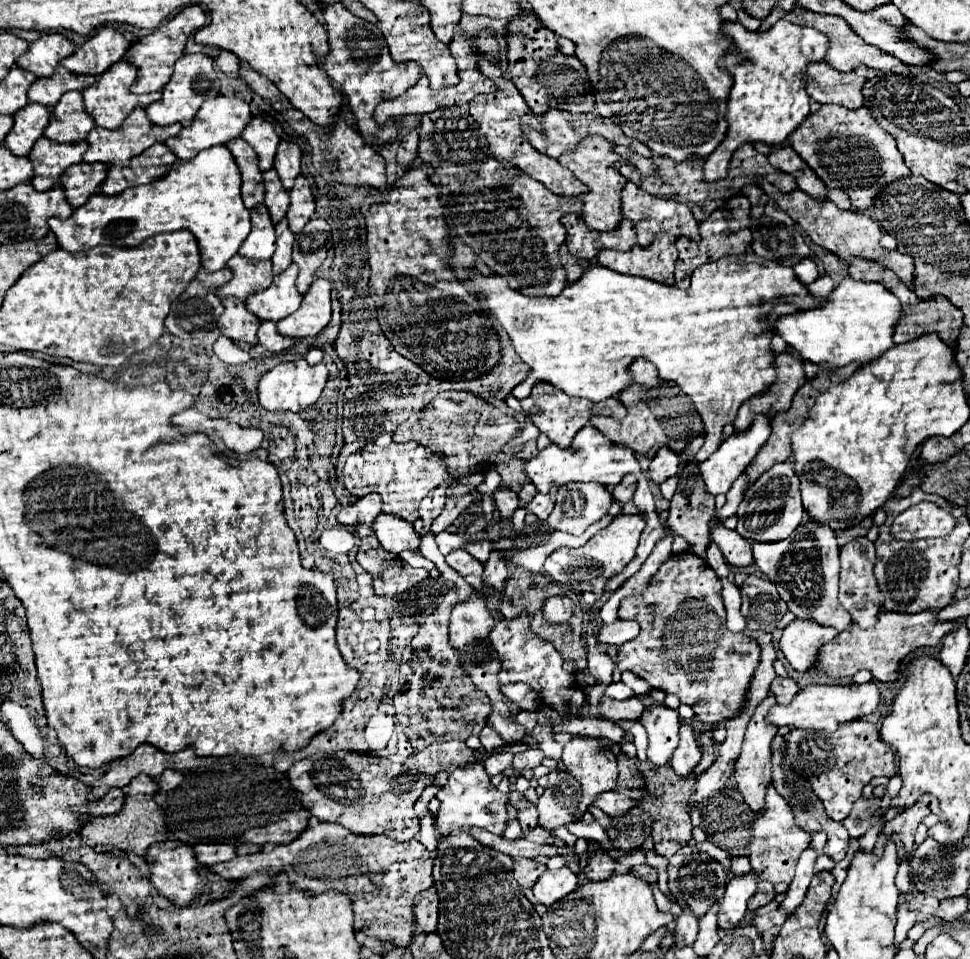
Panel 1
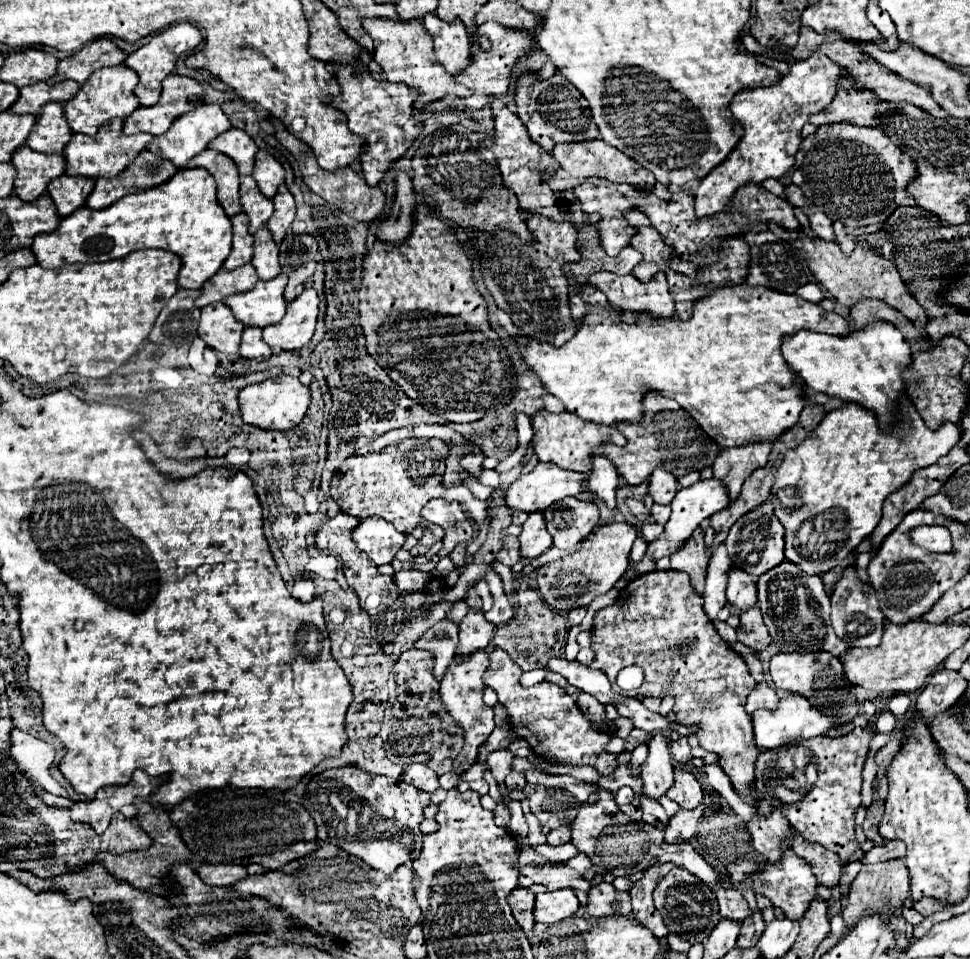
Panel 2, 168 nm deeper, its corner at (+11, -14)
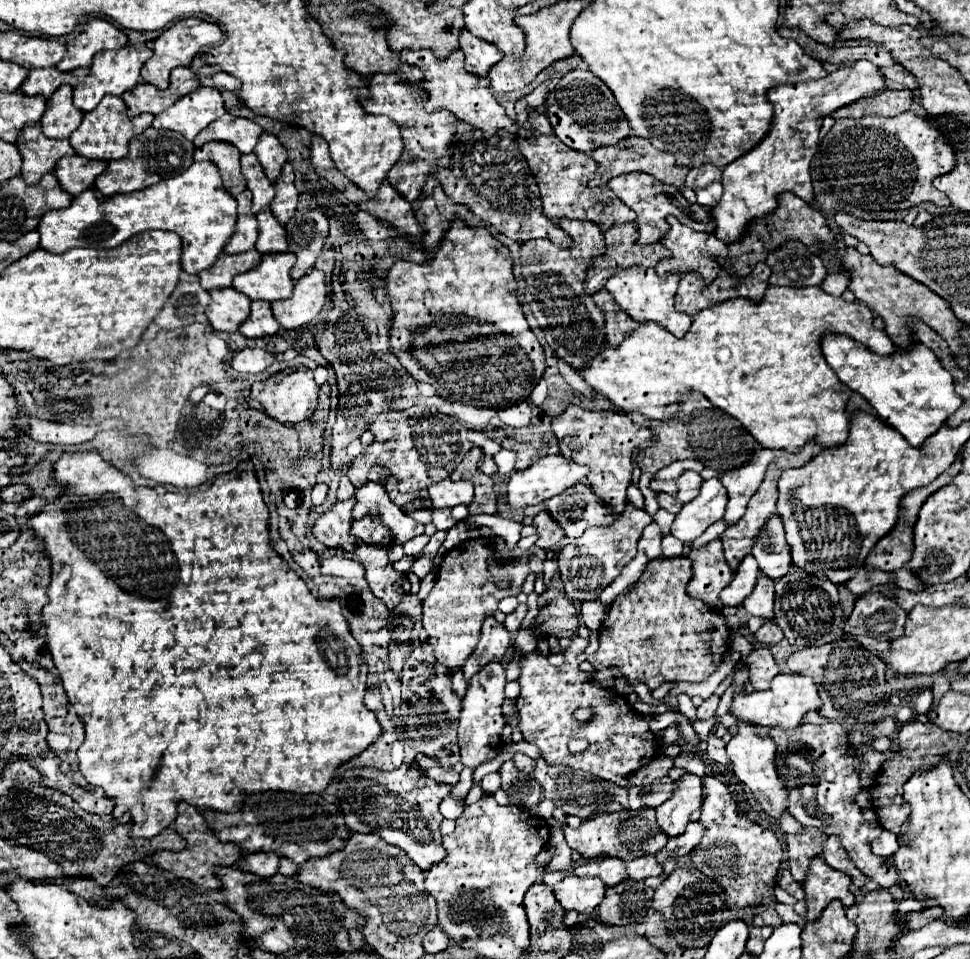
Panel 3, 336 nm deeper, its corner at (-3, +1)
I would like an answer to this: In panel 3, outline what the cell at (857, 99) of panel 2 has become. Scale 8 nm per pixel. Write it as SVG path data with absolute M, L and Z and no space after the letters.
M886 89L876 97L866 97L862 101L856 101L854 105L846 105L842 109L838 109L836 113L832 113L834 119L844 119L844 117L852 117L852 119L860 119L866 115L880 115L880 117L896 117L904 111L910 111L914 93L904 89L904 91L892 91Z

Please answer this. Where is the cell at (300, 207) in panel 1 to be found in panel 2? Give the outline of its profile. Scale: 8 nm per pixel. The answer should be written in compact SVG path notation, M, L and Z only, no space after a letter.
M280 184L276 196L274 196L274 214L268 220L268 230L272 232L272 238L280 244L286 236L286 232L290 230L292 222L296 216L296 202L294 196L290 194L290 190L286 188L286 184Z

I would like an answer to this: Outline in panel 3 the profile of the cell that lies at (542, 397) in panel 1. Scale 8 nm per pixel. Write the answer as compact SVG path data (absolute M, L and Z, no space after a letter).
M570 405L560 417L556 417L552 421L552 431L558 439L558 445L562 449L562 455L566 459L572 459L574 463L580 463L580 465L588 465L590 471L587 476L588 484L592 488L592 491L616 513L624 513L626 509L626 489L628 485L632 483L632 469L634 469L634 453L636 449L644 447L654 435L648 427L640 427L638 423L634 423L626 413L618 413L618 411L584 411L576 405Z

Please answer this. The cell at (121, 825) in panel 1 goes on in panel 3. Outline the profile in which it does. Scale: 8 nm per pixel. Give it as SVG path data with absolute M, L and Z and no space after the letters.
M180 803L178 805L178 819L176 819L176 831L186 839L188 847L180 853L172 853L172 851L158 851L154 855L154 861L160 869L174 873L180 879L188 879L204 889L212 889L212 891L220 891L222 883L216 877L216 867L232 867L236 863L240 863L240 859L244 857L244 851L236 845L236 843L222 843L218 841L216 833L212 833L212 829L208 827L204 815L200 809L188 805L188 803Z

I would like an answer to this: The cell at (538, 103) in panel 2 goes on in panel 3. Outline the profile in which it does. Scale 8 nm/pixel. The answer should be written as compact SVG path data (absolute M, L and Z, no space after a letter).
M590 73L590 95L584 97L566 97L562 91L552 91L546 99L548 121L556 133L556 137L574 151L590 153L600 145L616 145L616 141L630 137L632 129L622 113L616 109L616 99L612 91Z

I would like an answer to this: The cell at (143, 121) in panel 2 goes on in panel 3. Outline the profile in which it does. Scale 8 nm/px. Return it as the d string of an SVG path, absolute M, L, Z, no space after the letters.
M140 83L136 85L136 89L132 89L132 93L124 93L124 103L126 103L126 113L128 117L140 115L140 113L160 113L166 107L170 107L174 101L180 99L180 93L176 91L162 91L162 97L156 99L156 87L148 85L148 83Z

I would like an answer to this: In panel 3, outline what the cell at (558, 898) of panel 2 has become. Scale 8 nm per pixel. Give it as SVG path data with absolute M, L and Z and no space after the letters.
M568 873L560 883L552 887L552 891L566 911L574 909L578 913L590 915L600 905L606 885L596 877L582 879L574 873Z

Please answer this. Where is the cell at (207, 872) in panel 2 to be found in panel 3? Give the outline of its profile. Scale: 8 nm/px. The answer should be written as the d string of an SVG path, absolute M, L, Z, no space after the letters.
M248 853L238 863L238 867L242 871L248 871L248 873L254 873L260 877L272 877L278 873L280 855L276 855L276 853Z

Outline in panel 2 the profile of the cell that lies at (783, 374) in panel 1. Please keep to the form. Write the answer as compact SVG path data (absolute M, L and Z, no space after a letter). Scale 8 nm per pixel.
M766 440L720 450L712 468L714 468L714 476L728 486L730 502L736 500L736 496L740 494L746 476L750 476L752 470L768 462L770 450L772 450L772 442Z

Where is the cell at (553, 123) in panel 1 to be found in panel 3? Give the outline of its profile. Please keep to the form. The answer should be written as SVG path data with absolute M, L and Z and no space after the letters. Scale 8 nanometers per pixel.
M628 137L628 139L622 139L618 145L594 149L594 151L590 153L590 157L600 163L600 165L598 165L598 179L596 179L596 181L590 181L592 187L606 187L612 177L618 177L618 175L624 175L624 173L630 173L630 171L640 171L640 173L648 173L648 175L656 177L656 179L662 181L662 183L674 185L674 187L680 189L680 191L686 189L684 179L686 179L686 175L688 175L688 167L678 165L678 161L676 161L676 157L674 157L672 153L666 153L666 151L660 151L660 149L652 147L652 143L650 143L648 139Z

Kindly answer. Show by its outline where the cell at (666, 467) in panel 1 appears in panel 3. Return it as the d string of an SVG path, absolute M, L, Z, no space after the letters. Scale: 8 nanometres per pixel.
M684 471L678 479L678 501L680 503L688 503L696 497L696 493L700 491L700 485L702 485L702 477L694 471Z

